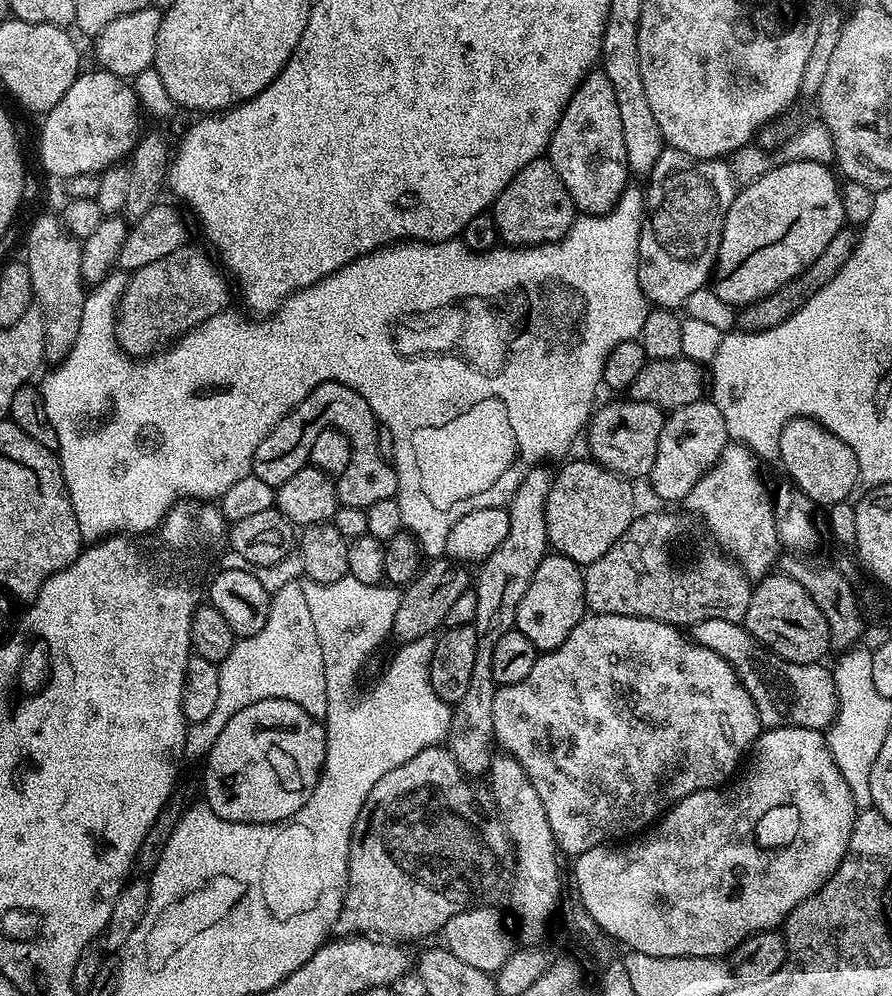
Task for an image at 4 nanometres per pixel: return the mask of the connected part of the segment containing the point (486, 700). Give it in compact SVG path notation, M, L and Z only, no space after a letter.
M537 466L528 472L526 478L518 486L516 493L512 495L506 507L510 518L510 534L502 538L502 546L494 550L479 565L480 573L475 573L474 587L478 594L478 614L474 621L476 629L476 653L474 654L474 670L470 674L470 683L466 686L466 694L458 698L458 702L451 705L452 717L446 737L448 753L454 758L461 771L468 778L474 776L483 777L488 771L494 753L497 751L496 731L494 730L494 694L497 690L497 682L494 678L494 670L490 670L490 658L494 658L494 646L498 646L498 638L502 634L513 631L516 623L516 611L518 602L522 602L522 594L526 594L526 586L530 586L530 578L534 578L534 570L542 562L544 556L549 555L550 545L546 534L546 498L550 494L553 473L547 472L547 467Z

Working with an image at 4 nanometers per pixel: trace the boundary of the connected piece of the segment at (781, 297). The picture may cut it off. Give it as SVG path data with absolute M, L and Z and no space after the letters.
M841 230L834 238L830 238L830 246L826 246L826 250L822 250L822 254L818 254L818 258L814 258L814 262L810 262L810 266L806 266L806 270L802 274L798 274L794 278L790 278L790 282L778 286L778 290L774 290L766 298L758 298L754 302L743 305L737 311L740 312L736 316L737 329L740 332L774 330L774 326L782 326L782 322L786 322L786 318L798 314L798 310L802 310L802 306L806 306L806 302L810 302L810 298L814 298L814 294L818 294L818 290L822 290L822 286L826 286L826 282L830 282L830 278L834 278L834 274L838 274L838 270L842 270L846 258L850 258L858 236L855 231L848 231Z

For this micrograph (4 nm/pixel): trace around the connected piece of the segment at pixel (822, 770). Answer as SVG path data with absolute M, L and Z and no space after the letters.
M770 728L761 731L750 749L750 759L747 764L743 769L744 777L742 777L742 772L739 779L727 786L698 790L694 794L682 798L673 808L669 808L664 813L659 822L651 825L643 835L633 839L631 843L624 842L619 846L601 846L594 850L586 850L580 856L575 857L576 888L580 891L581 900L579 903L584 911L590 914L590 918L594 918L597 929L601 933L605 932L605 934L603 933L605 937L617 936L625 944L625 949L651 956L720 958L725 955L723 952L731 953L743 940L756 935L757 932L767 932L783 925L793 909L800 905L806 897L812 896L831 878L848 849L858 809L853 801L853 795L850 794L846 778L843 778L842 772L832 761L825 733L814 728Z

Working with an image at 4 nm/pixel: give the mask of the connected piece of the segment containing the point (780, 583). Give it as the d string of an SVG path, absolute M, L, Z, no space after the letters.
M769 574L753 587L750 606L744 615L743 625L748 633L763 644L769 652L777 652L784 660L799 664L814 664L823 661L824 655L830 652L830 630L822 610L814 606L814 598L794 578L783 574Z

